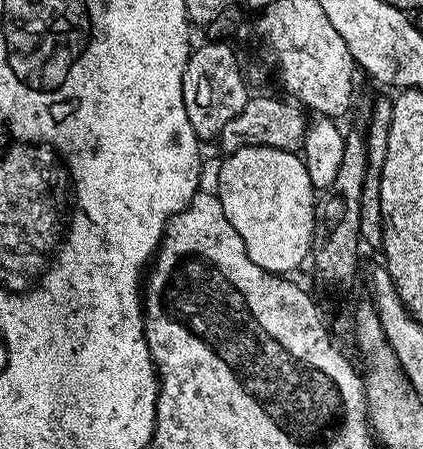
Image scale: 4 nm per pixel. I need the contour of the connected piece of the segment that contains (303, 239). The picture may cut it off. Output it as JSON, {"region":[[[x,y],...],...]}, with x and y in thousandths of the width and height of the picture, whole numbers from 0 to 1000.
{"region":[[[579,321],[567,334],[541,341],[515,374],[511,434],[530,459],[539,494],[577,530],[586,575],[624,601],[650,610],[695,610],[714,586],[726,586],[742,548],[742,459],[747,421],[738,396],[728,396],[723,363],[704,339],[662,334],[643,325]]]}

